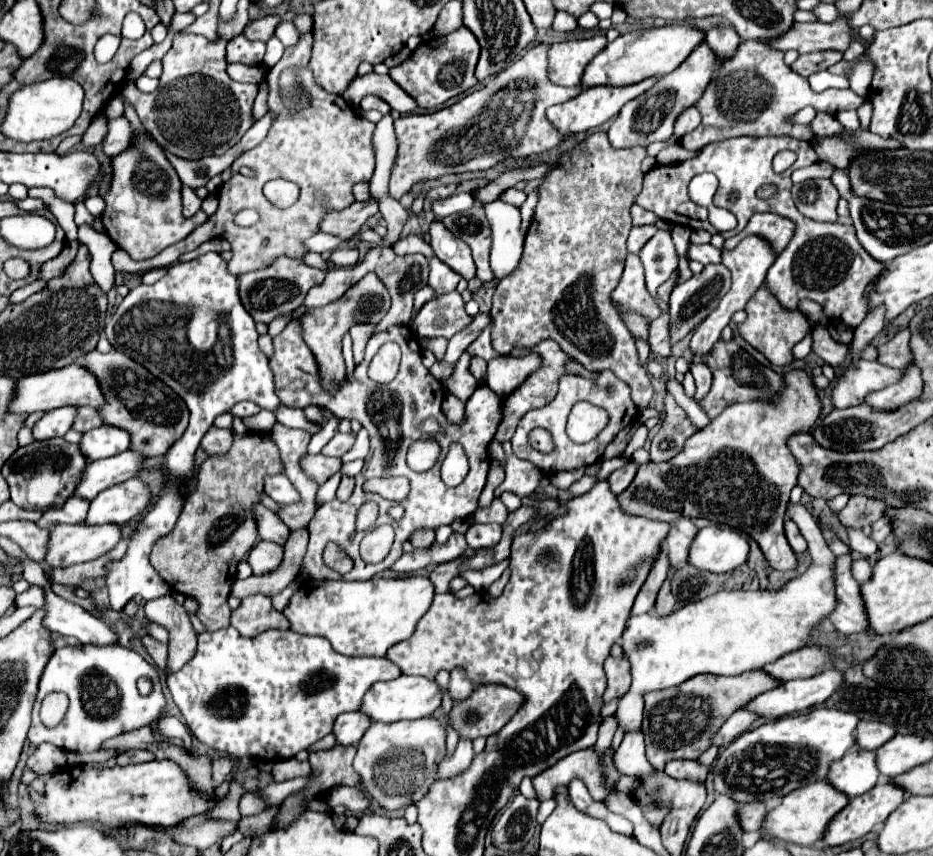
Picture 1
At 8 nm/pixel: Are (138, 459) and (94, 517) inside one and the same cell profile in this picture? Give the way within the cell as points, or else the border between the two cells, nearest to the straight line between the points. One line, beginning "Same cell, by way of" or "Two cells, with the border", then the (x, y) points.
Two cells, with the border (91, 501), (102, 490), (107, 490), (112, 486), (116, 486), (116, 484), (121, 484), (130, 478), (137, 477)

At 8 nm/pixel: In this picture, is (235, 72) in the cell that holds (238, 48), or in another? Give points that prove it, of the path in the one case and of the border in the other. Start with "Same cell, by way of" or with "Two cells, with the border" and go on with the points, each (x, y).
Two cells, with the border (227, 65), (235, 63), (240, 63), (251, 67), (263, 65)

